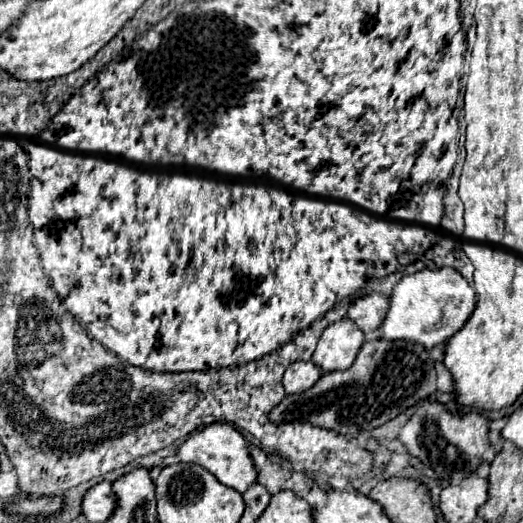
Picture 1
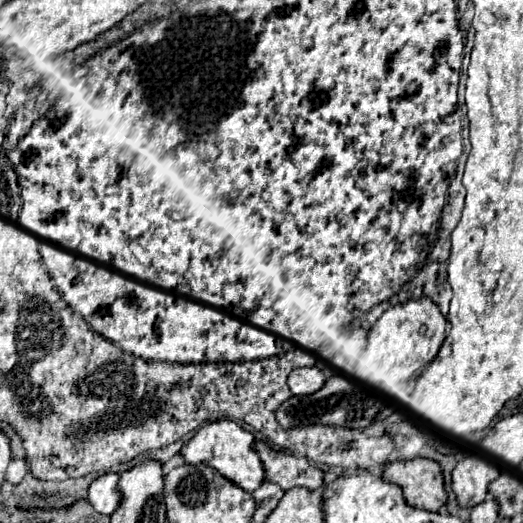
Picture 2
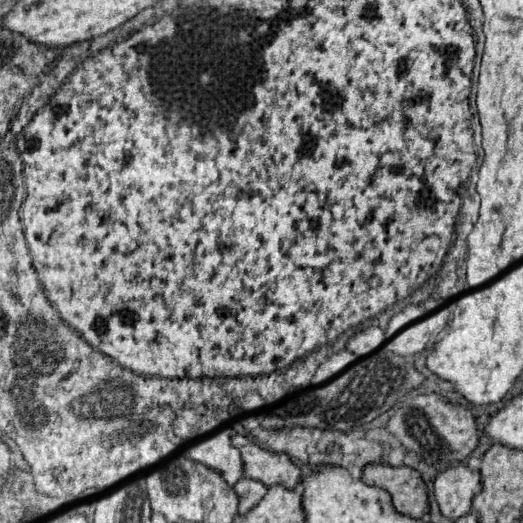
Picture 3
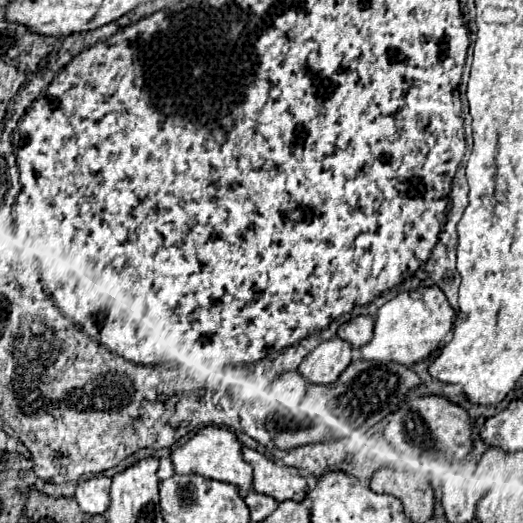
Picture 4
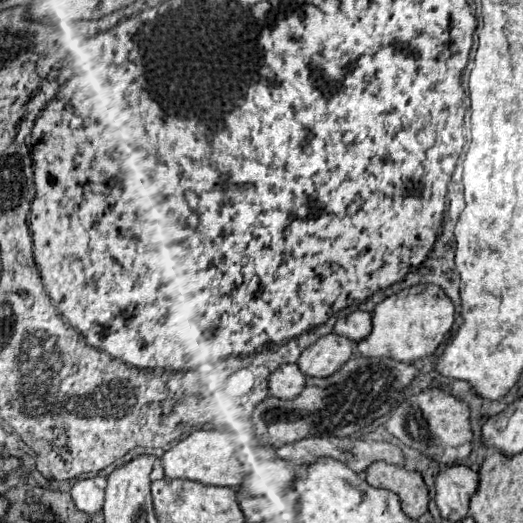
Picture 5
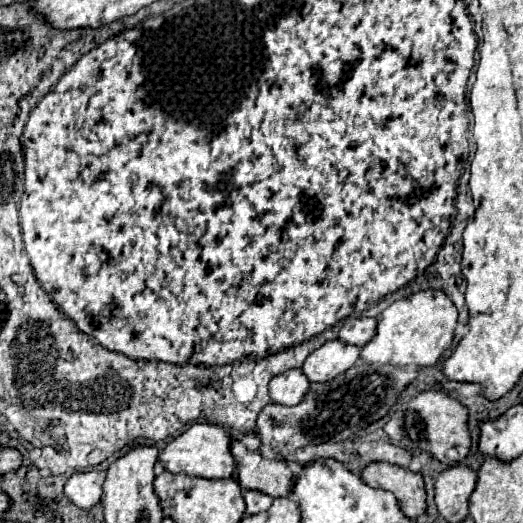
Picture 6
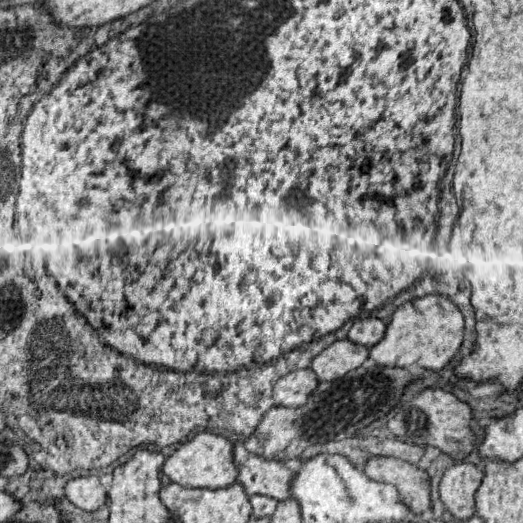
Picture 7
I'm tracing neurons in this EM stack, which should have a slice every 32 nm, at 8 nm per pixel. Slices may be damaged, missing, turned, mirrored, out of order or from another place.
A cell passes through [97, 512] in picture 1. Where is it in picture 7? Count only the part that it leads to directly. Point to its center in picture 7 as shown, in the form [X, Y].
[87, 492]

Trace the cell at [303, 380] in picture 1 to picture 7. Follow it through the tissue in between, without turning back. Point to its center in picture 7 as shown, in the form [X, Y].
[293, 389]

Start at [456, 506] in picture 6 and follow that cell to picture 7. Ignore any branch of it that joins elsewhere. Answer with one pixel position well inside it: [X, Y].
[459, 484]

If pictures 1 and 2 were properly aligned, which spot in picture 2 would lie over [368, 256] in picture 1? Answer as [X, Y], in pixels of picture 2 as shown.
[358, 289]

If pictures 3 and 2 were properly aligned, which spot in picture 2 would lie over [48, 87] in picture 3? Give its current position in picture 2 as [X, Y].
[44, 98]

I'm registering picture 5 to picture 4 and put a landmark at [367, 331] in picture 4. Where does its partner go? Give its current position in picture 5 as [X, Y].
[365, 327]

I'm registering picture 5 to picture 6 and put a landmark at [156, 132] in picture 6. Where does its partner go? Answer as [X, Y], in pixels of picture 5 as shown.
[155, 126]

